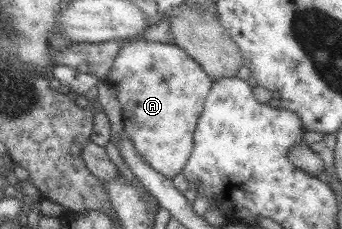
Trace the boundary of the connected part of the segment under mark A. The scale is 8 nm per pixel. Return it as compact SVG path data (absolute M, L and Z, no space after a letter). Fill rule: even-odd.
M131 39L120 45L106 82L115 91L121 108L123 130L127 132L139 157L149 168L172 179L182 171L191 153L193 130L212 86L211 78L179 46L146 39Z

